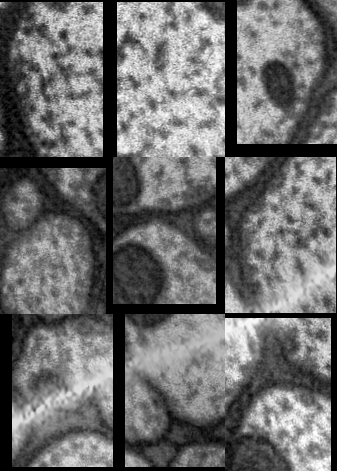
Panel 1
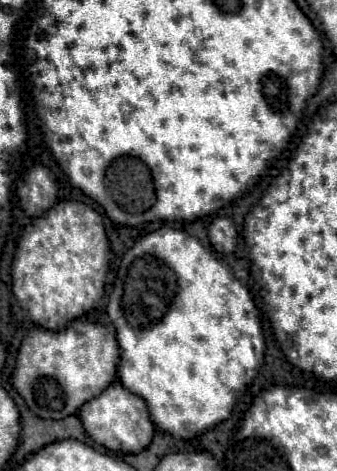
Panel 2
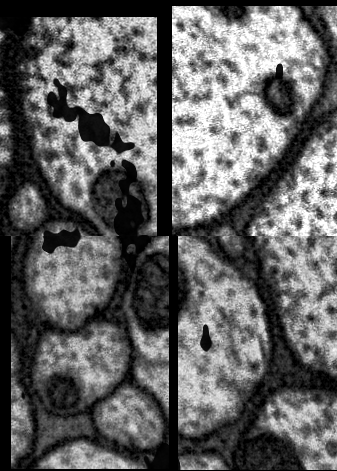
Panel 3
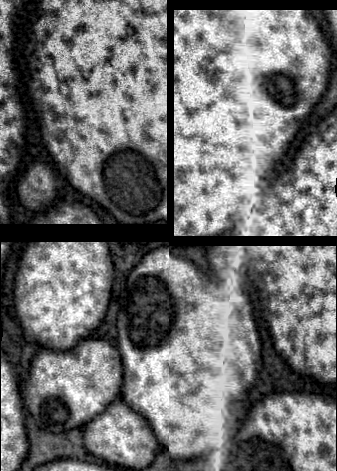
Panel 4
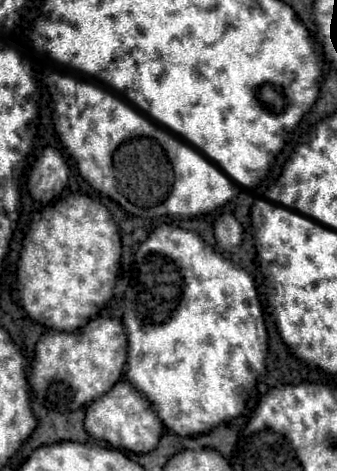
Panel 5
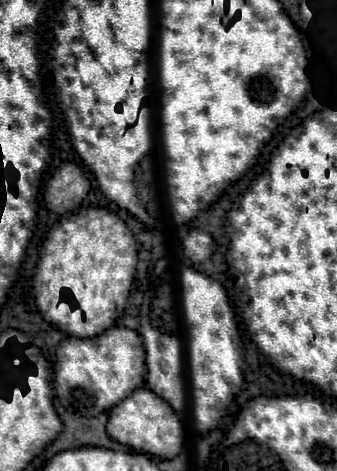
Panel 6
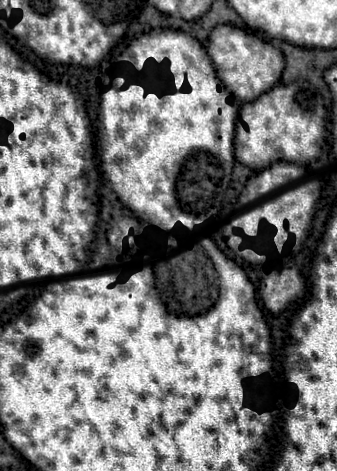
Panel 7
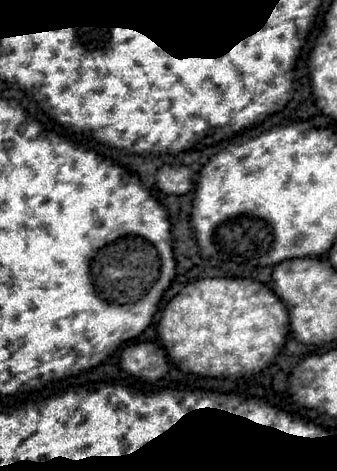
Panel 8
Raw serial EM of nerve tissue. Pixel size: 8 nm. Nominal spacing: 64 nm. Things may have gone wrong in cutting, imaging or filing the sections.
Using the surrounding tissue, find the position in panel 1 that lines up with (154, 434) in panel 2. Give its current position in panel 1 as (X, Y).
(172, 426)

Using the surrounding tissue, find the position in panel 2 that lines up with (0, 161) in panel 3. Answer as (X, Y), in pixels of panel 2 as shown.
(11, 144)

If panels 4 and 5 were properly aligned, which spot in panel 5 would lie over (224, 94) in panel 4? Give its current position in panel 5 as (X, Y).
(211, 90)

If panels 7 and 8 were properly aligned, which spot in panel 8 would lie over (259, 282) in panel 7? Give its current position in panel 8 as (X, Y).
(142, 342)

